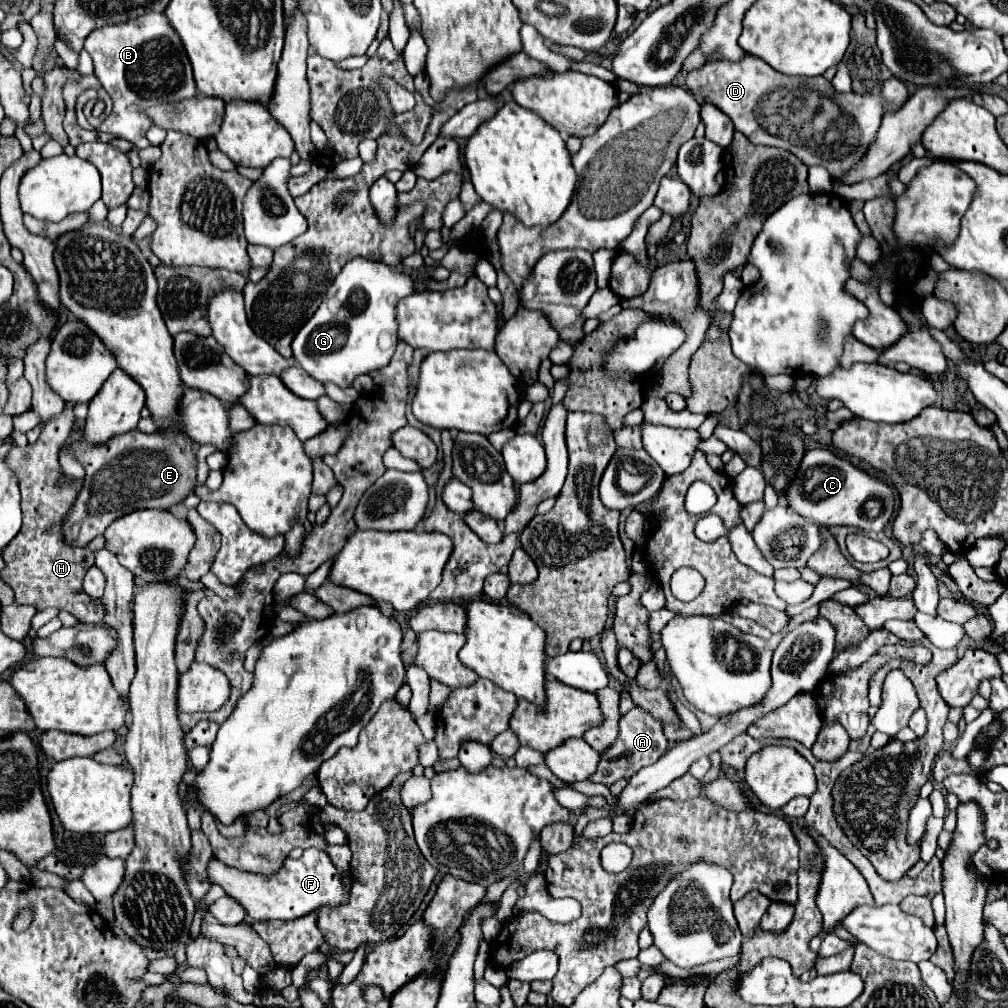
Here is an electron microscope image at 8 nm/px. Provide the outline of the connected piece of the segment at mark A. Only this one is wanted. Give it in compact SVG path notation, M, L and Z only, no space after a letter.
M641 707L631 709L627 715L621 717L619 721L619 735L617 739L601 753L599 757L599 765L597 771L589 777L589 781L593 783L603 783L603 785L611 785L619 779L629 779L631 775L635 775L635 771L639 771L641 767L647 767L651 763L655 763L663 753L667 751L667 739L663 735L663 727L657 719L653 719L647 711L643 711Z

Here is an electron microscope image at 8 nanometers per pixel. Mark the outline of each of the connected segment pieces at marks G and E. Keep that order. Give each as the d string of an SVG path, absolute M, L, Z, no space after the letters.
M353 259L343 267L343 271L337 275L335 283L331 285L331 291L323 297L323 303L315 311L315 315L303 325L303 329L295 335L291 347L293 357L301 369L305 369L313 379L319 383L335 383L337 387L351 387L353 381L359 375L367 375L371 371L383 369L397 345L397 325L395 325L395 305L411 295L413 281L405 273L397 273L395 267L383 265L383 263L371 263L367 259Z
M133 429L111 439L103 447L91 447L83 439L73 443L75 455L85 465L85 485L75 507L63 521L63 535L67 543L85 547L91 539L101 535L117 517L139 509L169 509L183 503L183 499L197 485L197 455L195 441L183 431L155 431L141 433Z

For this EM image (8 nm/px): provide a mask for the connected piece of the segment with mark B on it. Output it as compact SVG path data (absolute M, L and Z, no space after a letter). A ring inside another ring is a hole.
M147 13L139 19L131 19L127 23L119 25L107 25L101 29L95 29L87 39L83 49L91 55L93 65L95 65L95 75L101 81L103 89L111 95L113 99L113 111L111 115L99 125L99 131L113 133L121 139L127 139L135 143L135 147L143 149L151 145L145 137L145 131L151 127L151 119L143 113L145 107L153 105L165 105L165 103L177 103L181 99L187 99L197 93L193 73L191 73L191 63L187 59L187 53L183 51L183 45L179 43L179 37L175 31L171 31L171 25L167 23L163 13Z

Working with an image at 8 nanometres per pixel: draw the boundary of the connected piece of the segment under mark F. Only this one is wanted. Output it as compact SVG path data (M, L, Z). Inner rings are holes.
M311 847L305 849L301 859L285 859L281 871L277 875L255 875L245 873L235 867L227 867L219 859L211 859L207 865L207 877L211 885L221 885L229 897L241 903L247 911L247 917L255 921L269 921L269 919L297 919L299 915L307 915L317 907L337 907L349 901L347 889L341 883L341 877L323 849Z

